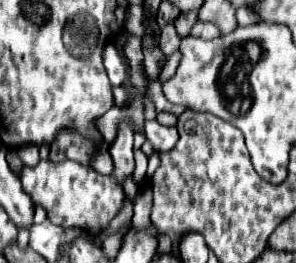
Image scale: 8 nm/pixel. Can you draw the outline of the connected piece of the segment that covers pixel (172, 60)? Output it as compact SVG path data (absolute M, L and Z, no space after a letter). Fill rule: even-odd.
M174 51L168 59L166 59L166 63L164 63L164 67L162 67L162 75L160 75L160 81L166 81L174 71L176 71L176 67L178 67L178 61L180 61L180 51Z

